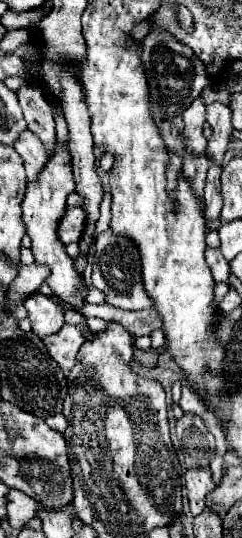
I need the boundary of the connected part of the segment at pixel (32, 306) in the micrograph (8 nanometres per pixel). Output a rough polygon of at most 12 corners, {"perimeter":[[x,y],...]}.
{"perimeter":[[47,295],[25,301],[33,333],[47,337],[63,327],[63,309]]}

